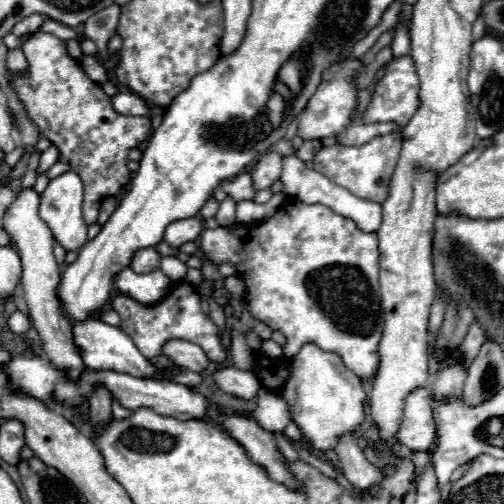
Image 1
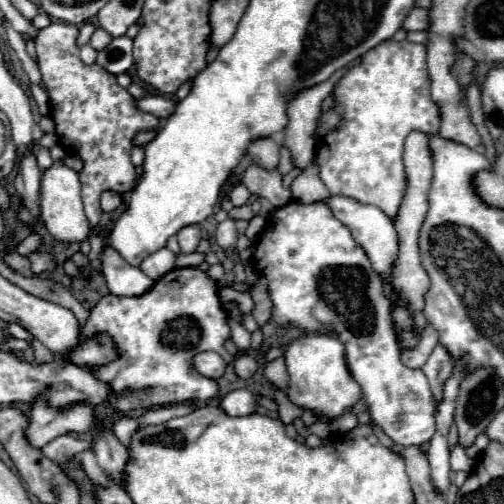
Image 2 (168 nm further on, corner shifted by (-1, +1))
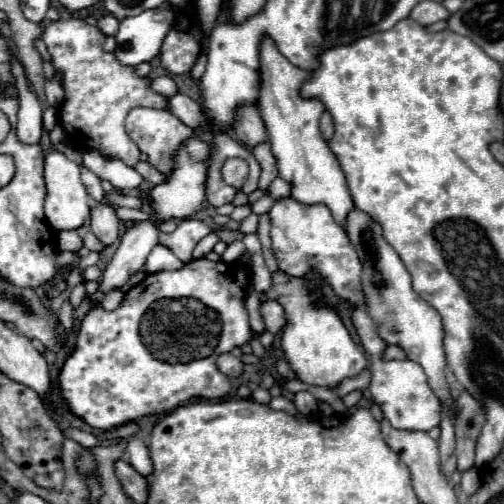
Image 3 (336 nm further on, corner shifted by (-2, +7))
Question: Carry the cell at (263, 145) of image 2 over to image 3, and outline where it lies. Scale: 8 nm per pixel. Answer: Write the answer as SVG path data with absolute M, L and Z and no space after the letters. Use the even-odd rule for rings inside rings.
M252 105L238 109L236 123L234 123L234 133L236 133L238 141L244 143L248 149L254 149L256 145L268 141L264 121L262 121L258 109L252 107Z

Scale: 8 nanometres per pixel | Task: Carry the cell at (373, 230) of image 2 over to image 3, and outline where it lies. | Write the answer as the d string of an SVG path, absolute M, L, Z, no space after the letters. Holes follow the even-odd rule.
M352 209L346 217L346 231L348 237L362 261L362 287L368 299L368 313L378 325L380 337L388 345L400 345L410 361L416 361L418 365L424 367L428 375L428 383L438 395L440 401L450 403L450 393L448 393L448 375L446 375L446 359L444 359L444 349L442 349L442 321L418 293L412 289L412 279L408 269L404 267L402 259L394 251L394 247L384 239L382 235L382 225L374 221L368 213L360 209Z

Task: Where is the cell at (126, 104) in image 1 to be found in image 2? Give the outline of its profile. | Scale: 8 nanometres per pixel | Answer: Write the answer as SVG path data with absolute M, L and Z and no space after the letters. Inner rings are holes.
M147 95L147 97L139 99L137 103L139 103L141 111L153 113L161 121L169 119L169 115L175 111L175 101L169 99L169 97L165 97L165 95Z

